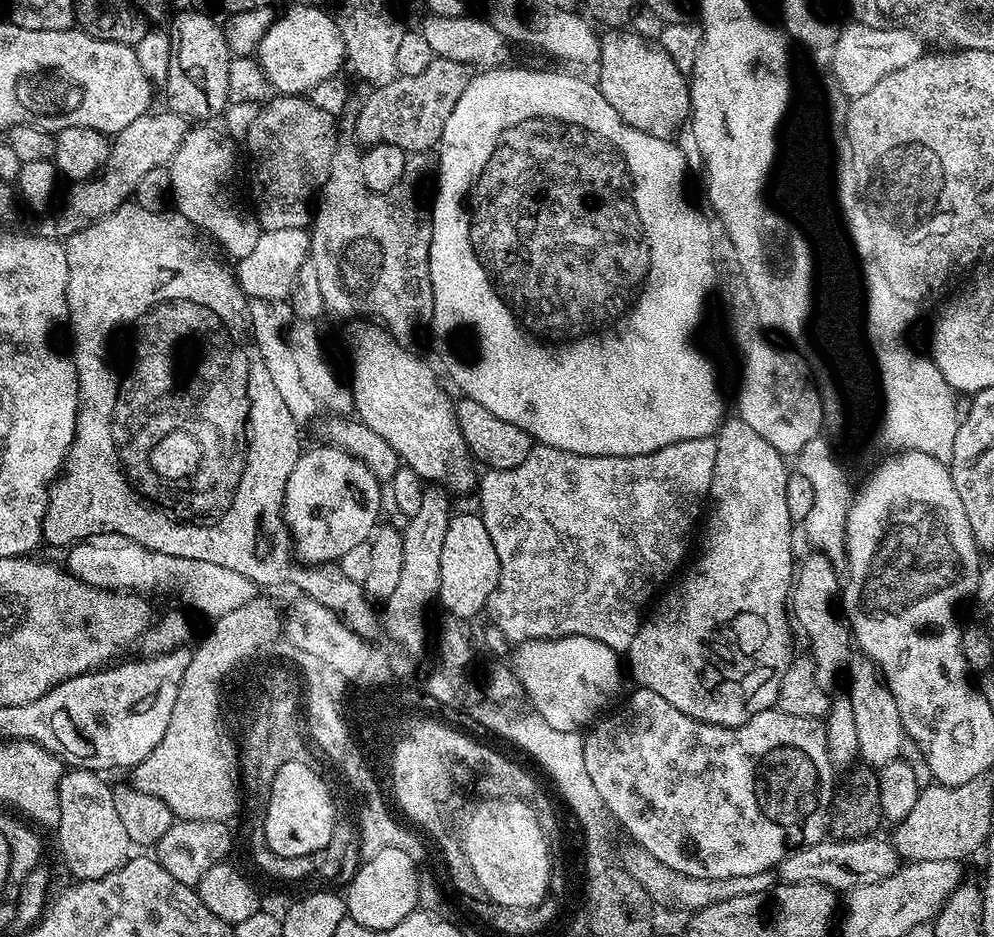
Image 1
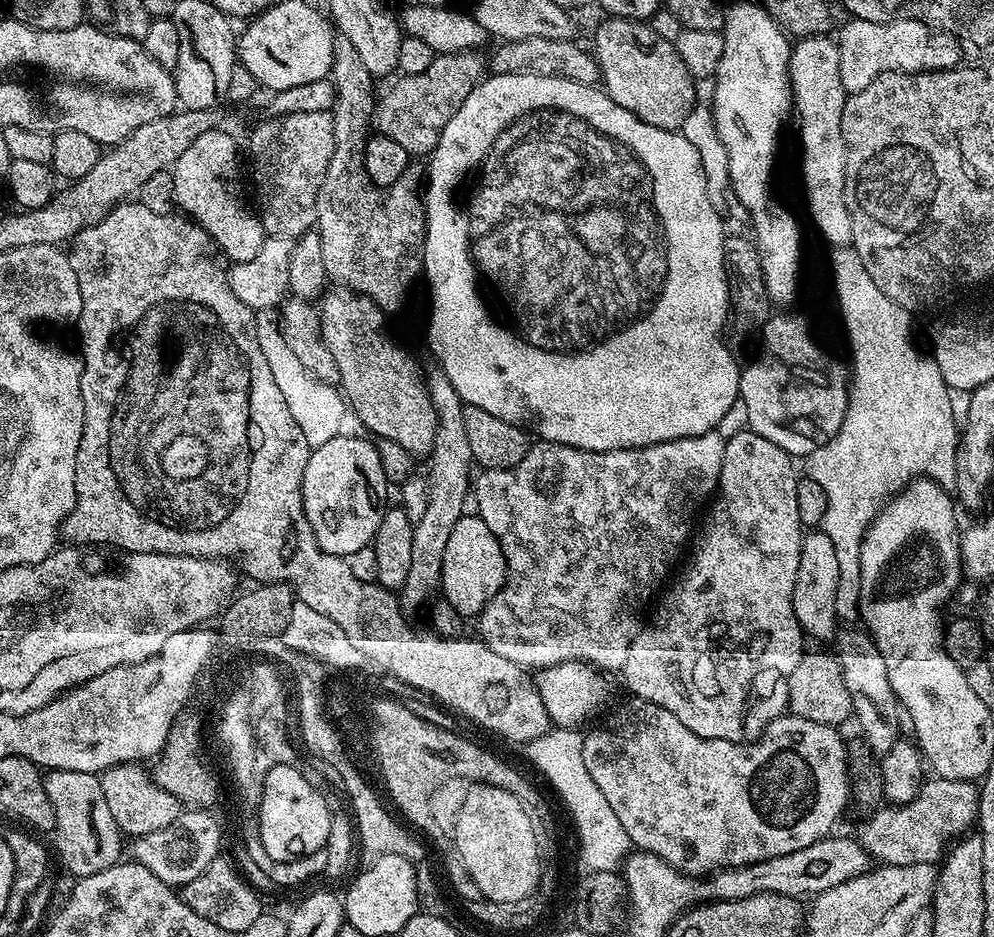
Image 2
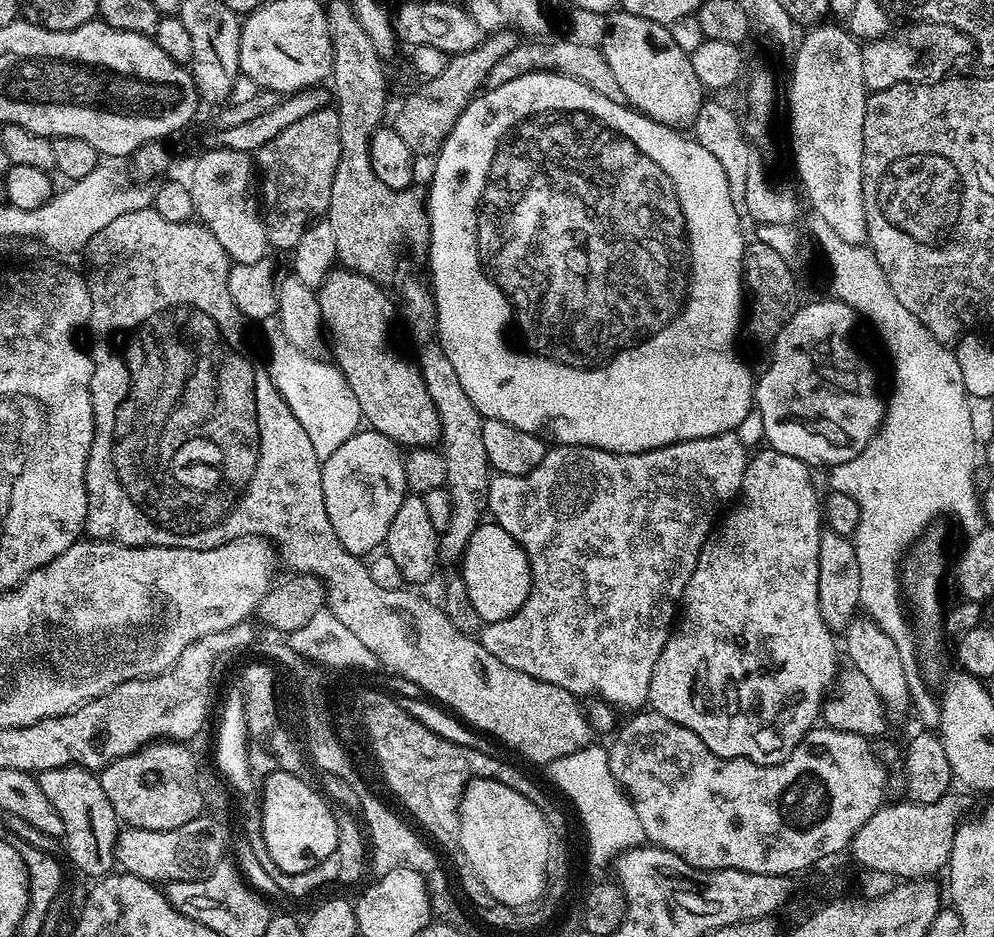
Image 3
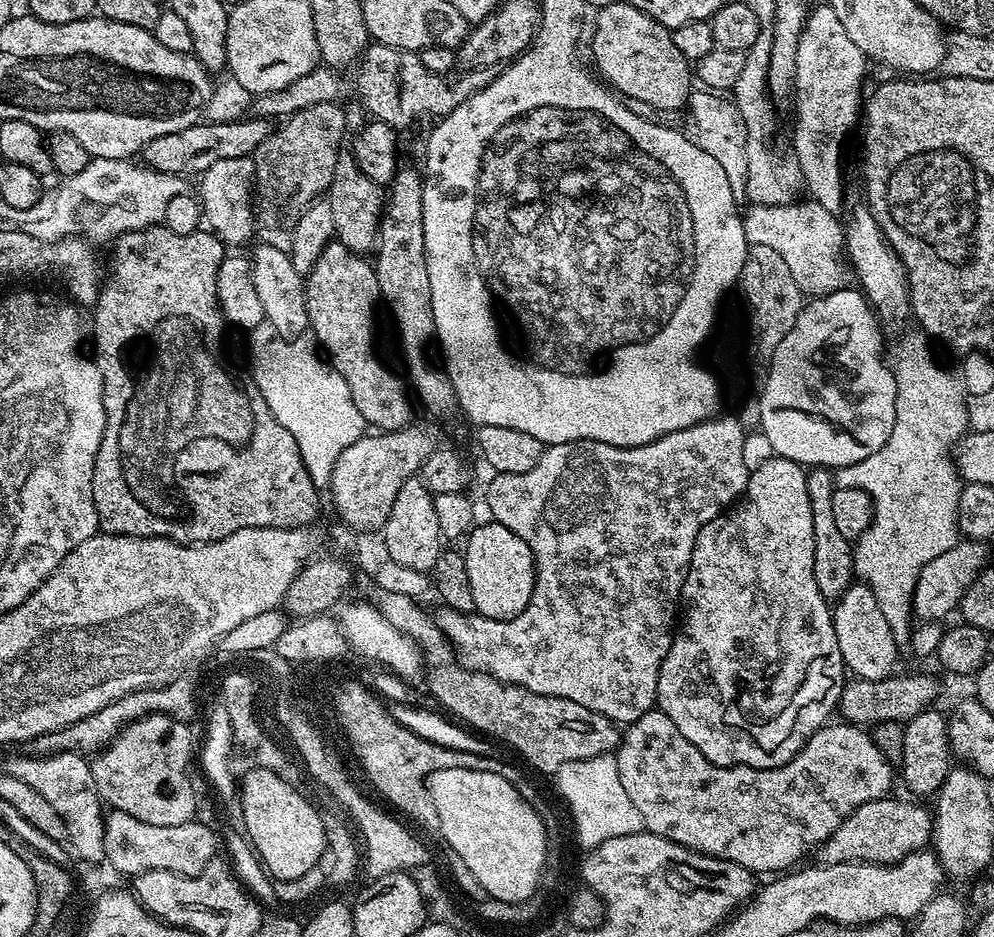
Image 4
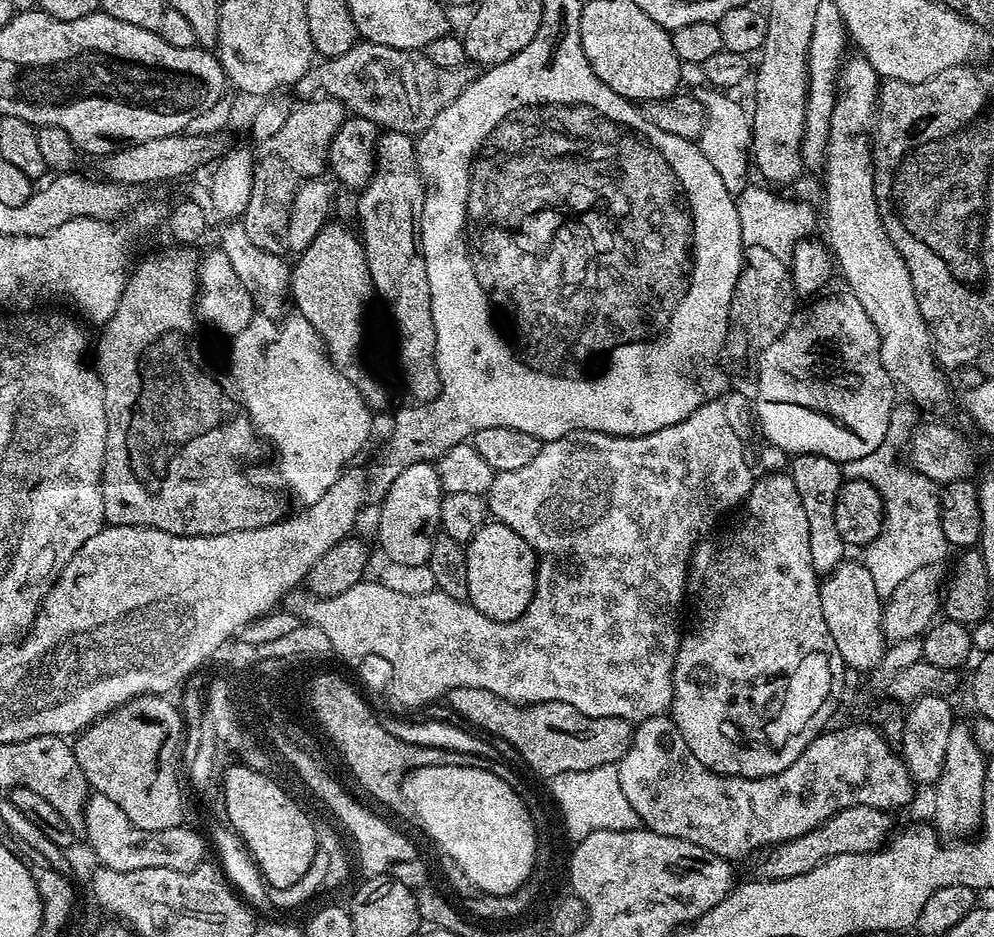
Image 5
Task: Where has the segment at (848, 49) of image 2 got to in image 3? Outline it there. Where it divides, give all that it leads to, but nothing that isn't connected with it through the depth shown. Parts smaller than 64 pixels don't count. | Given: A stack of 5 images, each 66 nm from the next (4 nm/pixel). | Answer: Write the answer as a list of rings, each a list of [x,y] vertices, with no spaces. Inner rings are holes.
[[[916,22],[912,32],[905,36],[892,34],[887,38],[869,40],[863,45],[861,58],[865,89],[888,88],[894,84],[923,84],[971,73],[976,64],[976,48],[972,44],[975,44],[973,37],[954,26],[927,22]],[[920,52],[932,52],[932,64],[923,64]]]

